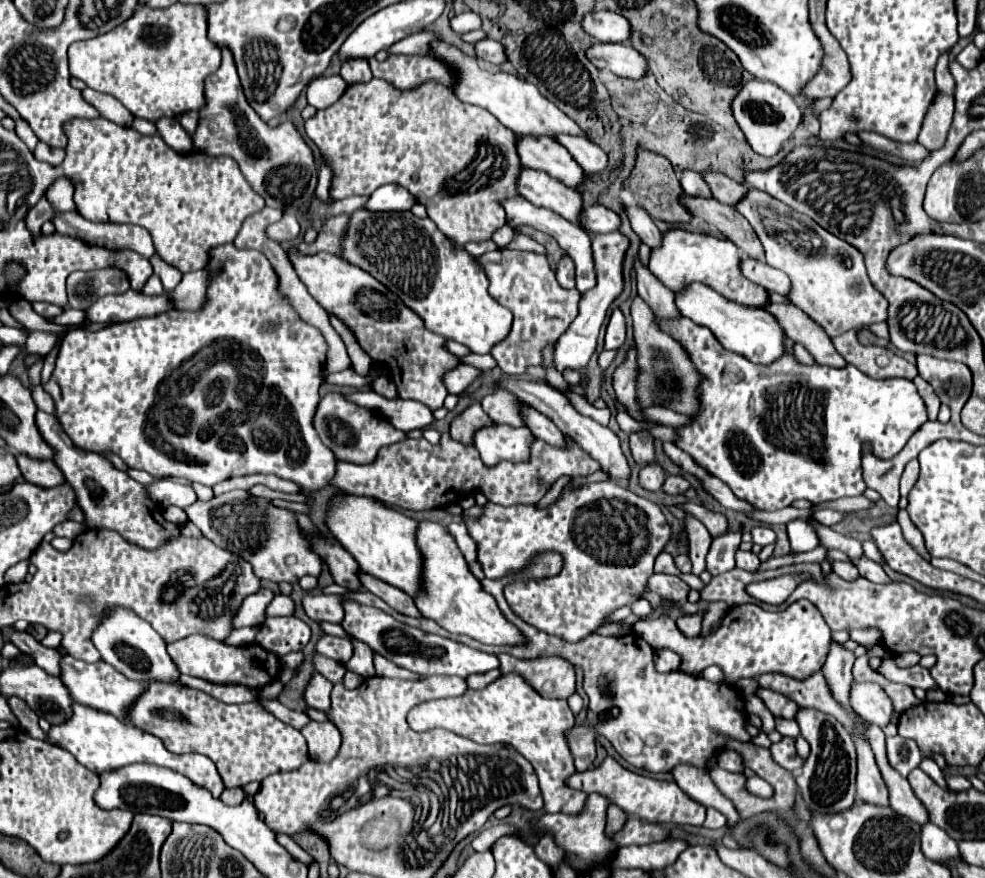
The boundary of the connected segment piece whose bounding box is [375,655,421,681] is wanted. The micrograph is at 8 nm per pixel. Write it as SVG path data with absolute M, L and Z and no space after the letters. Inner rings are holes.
M375 655L375 671L377 675L383 675L383 677L399 677L399 679L421 679L421 675L413 673L413 671L407 671L403 667L397 667L395 663L391 663L389 659L381 657L381 655Z

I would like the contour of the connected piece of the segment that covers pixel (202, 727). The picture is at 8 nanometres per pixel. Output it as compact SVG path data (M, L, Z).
M181 683L149 685L141 701L133 705L133 725L161 737L173 753L207 755L217 765L227 787L243 787L251 781L263 781L273 773L293 771L309 759L301 731L279 721L261 703L227 705Z

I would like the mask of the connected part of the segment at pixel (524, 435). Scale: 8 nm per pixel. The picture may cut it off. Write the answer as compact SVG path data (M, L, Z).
M493 425L475 433L475 447L485 467L495 467L501 461L523 463L531 457L535 435L527 427Z

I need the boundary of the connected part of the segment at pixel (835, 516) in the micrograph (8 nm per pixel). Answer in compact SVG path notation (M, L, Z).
M821 509L821 511L817 511L815 515L813 515L819 523L823 523L823 525L827 525L827 527L831 527L831 525L835 525L835 523L839 523L845 515L843 513L837 513L837 511L829 511L829 509Z

